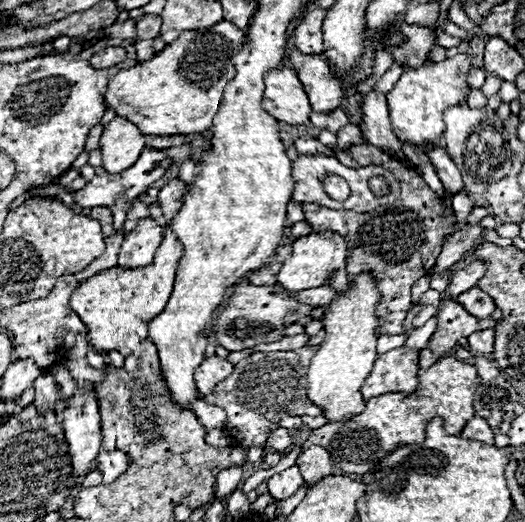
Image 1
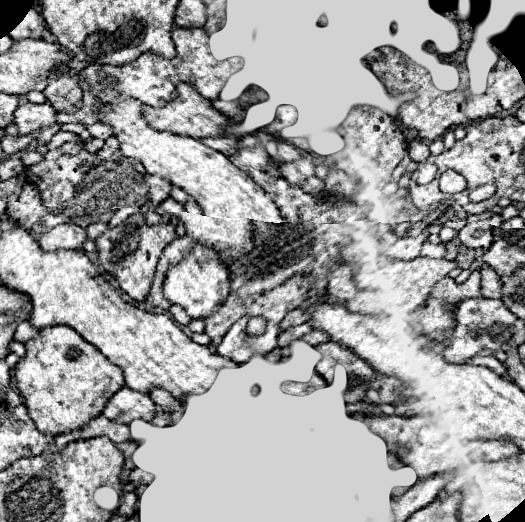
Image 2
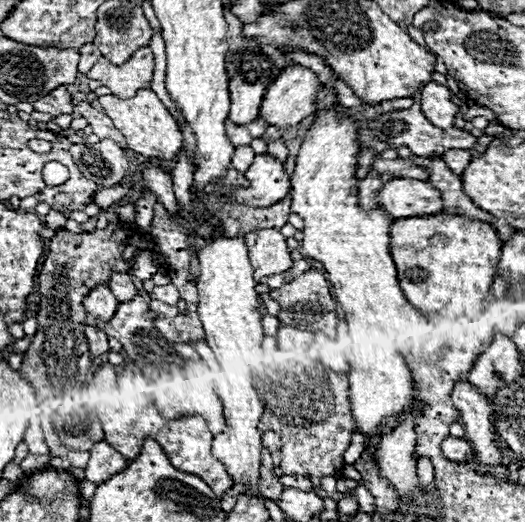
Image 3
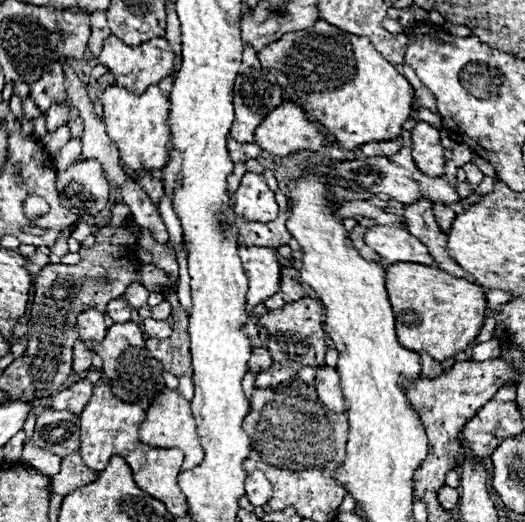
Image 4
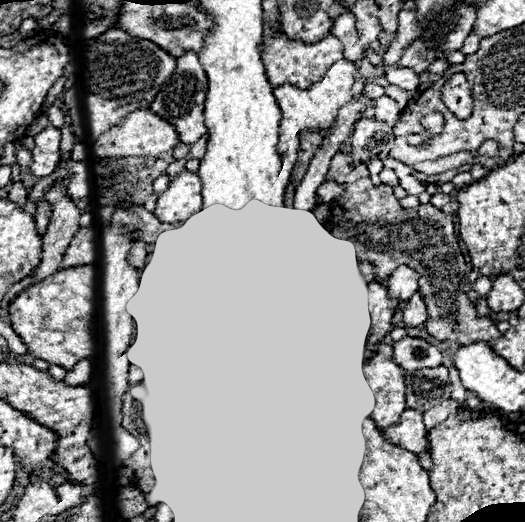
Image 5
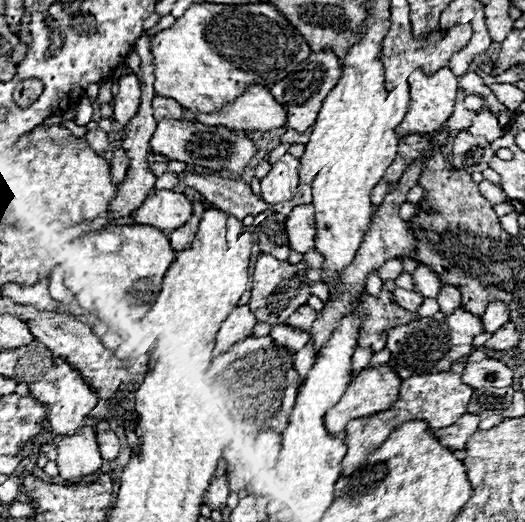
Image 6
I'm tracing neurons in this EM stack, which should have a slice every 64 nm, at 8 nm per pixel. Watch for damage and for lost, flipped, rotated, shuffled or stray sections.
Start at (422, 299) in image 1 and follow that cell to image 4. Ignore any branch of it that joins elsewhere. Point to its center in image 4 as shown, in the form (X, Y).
(161, 311)

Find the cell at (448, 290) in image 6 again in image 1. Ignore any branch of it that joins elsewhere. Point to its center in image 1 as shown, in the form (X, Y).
(465, 279)

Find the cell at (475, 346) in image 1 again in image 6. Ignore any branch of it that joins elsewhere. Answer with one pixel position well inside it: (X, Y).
(506, 338)

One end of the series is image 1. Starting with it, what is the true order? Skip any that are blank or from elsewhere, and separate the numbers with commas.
1, 2, 3, 4, 5, 6

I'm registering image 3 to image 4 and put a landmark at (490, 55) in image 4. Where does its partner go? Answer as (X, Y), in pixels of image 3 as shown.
(493, 21)

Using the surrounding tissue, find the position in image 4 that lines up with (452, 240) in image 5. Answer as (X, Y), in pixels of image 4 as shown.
(37, 293)

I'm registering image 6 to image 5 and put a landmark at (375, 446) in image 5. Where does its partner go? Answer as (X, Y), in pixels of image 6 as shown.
(421, 447)

